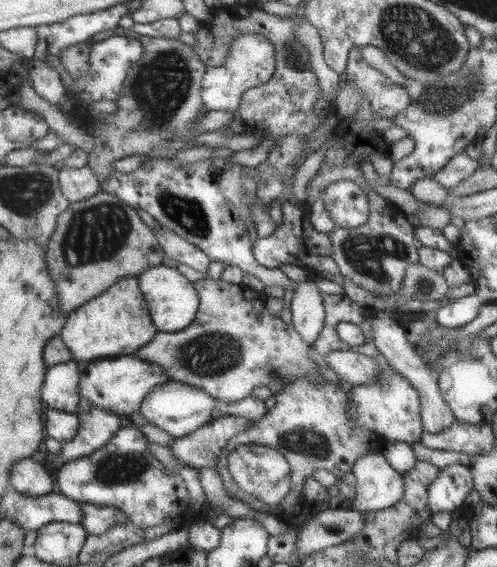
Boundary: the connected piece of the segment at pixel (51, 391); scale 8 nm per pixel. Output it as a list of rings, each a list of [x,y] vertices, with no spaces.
[[[67,360],[48,367],[41,388],[42,401],[49,409],[79,412],[80,374],[78,363]]]

